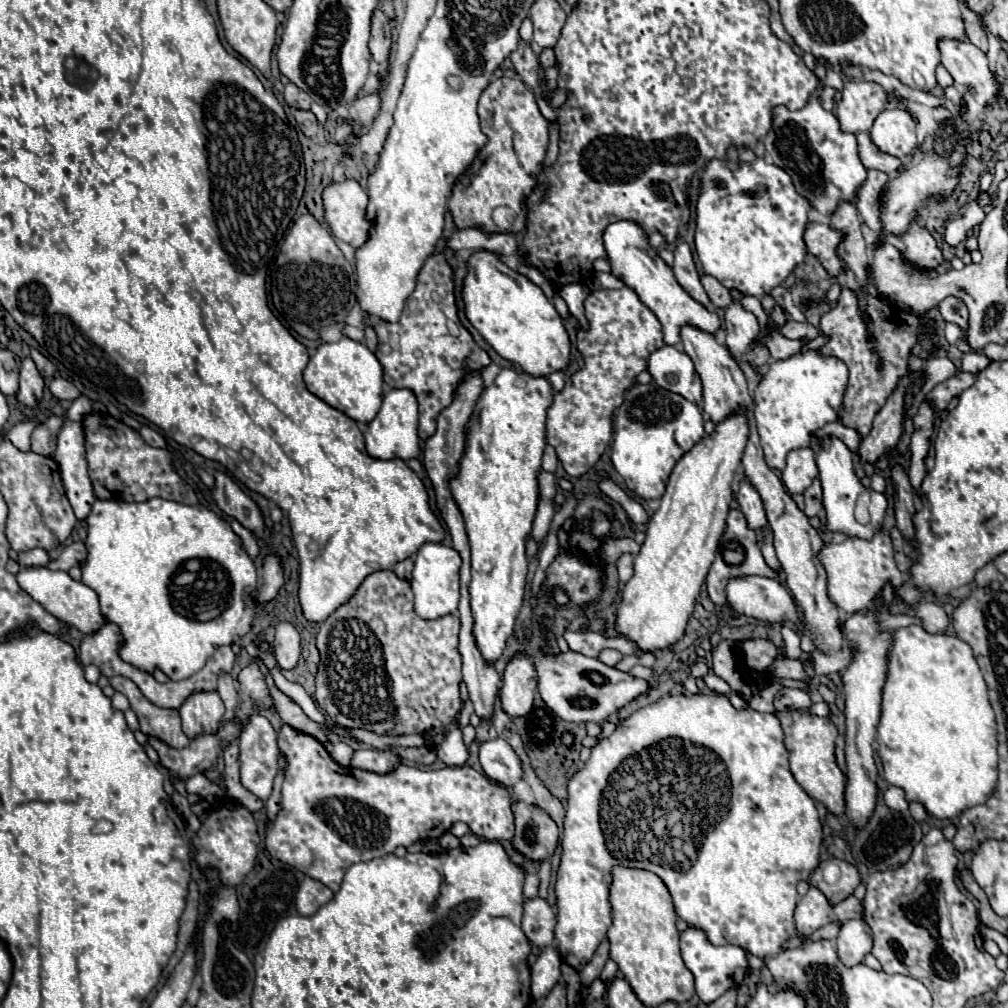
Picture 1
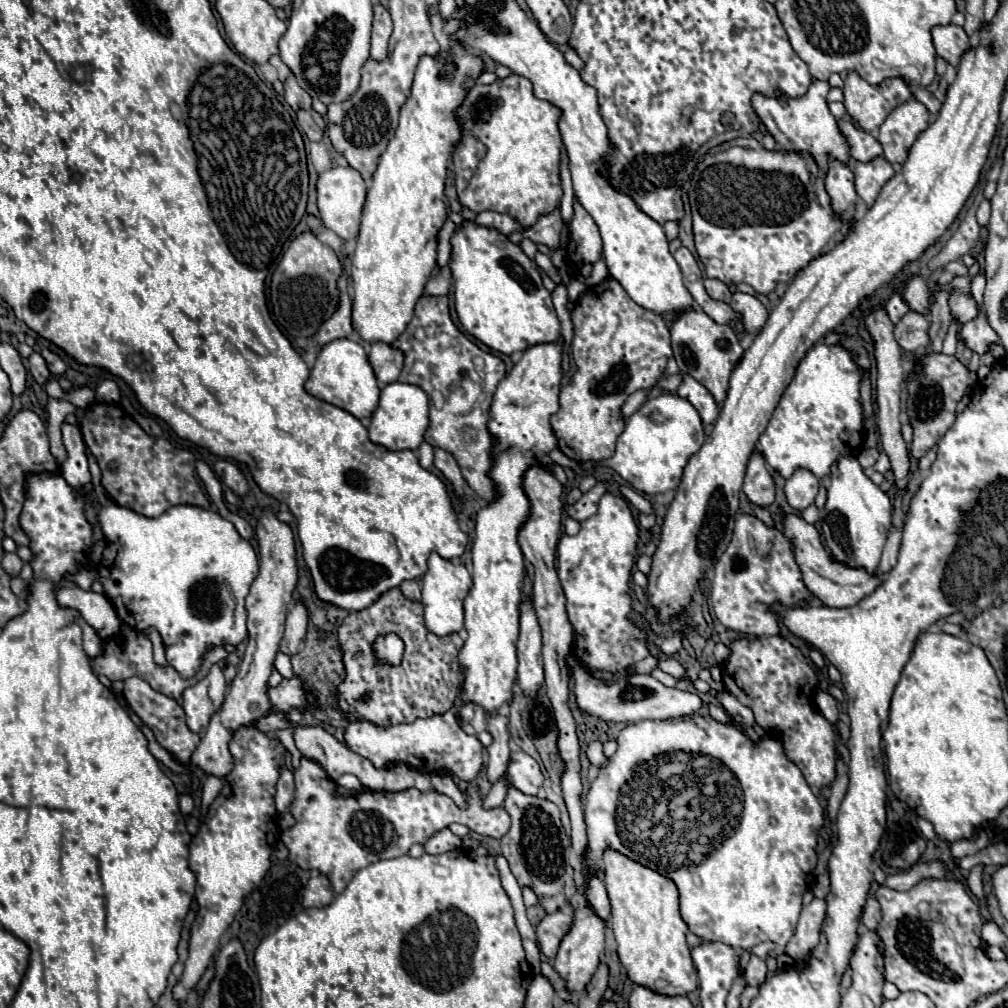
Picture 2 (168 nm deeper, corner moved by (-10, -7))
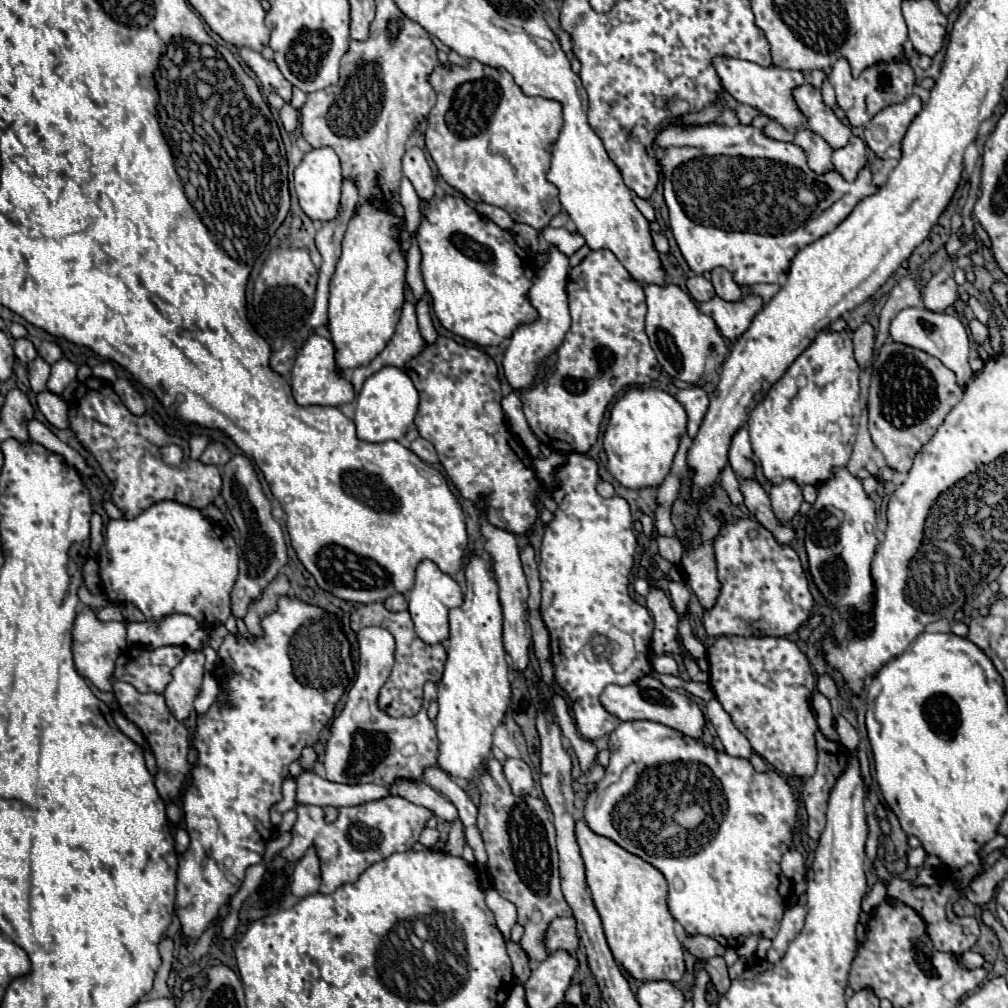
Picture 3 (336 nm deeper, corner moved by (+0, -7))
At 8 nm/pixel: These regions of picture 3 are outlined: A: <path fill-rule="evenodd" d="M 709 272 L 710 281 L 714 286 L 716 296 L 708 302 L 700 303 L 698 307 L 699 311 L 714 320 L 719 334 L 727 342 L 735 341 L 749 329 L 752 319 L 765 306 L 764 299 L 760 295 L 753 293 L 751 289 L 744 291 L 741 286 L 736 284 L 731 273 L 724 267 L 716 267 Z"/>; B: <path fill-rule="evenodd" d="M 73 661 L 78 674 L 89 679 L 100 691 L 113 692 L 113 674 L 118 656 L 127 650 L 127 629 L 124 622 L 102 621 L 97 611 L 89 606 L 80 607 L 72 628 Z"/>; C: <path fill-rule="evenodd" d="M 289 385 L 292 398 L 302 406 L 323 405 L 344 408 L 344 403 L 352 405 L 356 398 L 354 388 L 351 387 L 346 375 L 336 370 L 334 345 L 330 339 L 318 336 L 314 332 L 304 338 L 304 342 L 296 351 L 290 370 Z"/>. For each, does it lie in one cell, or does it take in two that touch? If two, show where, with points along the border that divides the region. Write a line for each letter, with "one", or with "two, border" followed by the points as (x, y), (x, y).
A: two, border (744, 291), (738, 299), (725, 300), (716, 296)
B: one
C: one

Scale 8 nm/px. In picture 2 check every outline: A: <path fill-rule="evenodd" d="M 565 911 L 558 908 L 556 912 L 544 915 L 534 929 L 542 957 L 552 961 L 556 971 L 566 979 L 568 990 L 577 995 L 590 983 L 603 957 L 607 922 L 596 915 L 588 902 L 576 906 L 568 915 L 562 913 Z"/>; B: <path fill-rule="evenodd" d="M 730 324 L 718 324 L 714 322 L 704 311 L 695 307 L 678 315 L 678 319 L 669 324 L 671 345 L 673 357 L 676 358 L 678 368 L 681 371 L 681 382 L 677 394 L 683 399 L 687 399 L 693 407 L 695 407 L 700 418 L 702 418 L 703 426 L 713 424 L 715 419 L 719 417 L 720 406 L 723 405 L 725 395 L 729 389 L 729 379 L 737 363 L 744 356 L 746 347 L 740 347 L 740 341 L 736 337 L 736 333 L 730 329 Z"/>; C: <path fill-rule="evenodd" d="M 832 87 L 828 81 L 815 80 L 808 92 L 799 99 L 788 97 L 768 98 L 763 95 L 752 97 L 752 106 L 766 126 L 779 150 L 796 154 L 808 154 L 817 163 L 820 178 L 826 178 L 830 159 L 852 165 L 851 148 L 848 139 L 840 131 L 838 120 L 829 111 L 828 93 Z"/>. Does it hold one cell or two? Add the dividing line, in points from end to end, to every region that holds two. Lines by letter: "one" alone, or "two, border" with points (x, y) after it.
A: two, border (571, 912), (571, 924), (563, 935), (552, 960)
B: two, border (681, 373), (688, 372), (698, 380), (719, 407)
C: one

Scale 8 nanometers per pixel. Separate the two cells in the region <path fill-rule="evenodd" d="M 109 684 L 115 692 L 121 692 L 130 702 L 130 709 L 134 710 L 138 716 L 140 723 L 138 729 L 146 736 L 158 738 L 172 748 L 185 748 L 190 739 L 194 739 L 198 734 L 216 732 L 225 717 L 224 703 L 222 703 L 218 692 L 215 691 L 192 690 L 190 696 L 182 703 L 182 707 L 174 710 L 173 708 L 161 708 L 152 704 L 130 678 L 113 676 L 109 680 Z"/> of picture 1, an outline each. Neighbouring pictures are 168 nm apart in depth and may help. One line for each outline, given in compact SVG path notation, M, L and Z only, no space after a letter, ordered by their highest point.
M113 676L109 684L115 692L121 692L130 702L140 723L138 729L148 737L158 738L172 748L182 749L188 746L190 739L182 732L178 710L161 708L146 699L140 688L125 676Z
M192 690L178 712L182 732L189 739L198 734L216 732L225 717L224 703L215 691Z

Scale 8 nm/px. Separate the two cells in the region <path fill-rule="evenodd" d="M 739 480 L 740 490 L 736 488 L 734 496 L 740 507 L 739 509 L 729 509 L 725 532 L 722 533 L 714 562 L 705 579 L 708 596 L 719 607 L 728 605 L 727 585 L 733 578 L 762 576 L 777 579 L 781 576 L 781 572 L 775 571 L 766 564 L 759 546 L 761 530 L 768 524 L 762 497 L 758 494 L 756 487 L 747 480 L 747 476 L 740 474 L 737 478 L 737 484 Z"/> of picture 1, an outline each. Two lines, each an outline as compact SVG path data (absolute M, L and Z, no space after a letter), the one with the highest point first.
M740 474L737 478L737 484L739 480L740 490L736 488L734 492L734 496L740 505L739 509L744 514L750 528L760 534L762 528L768 524L762 497L758 494L756 487L747 480L747 476Z
M729 509L725 532L719 541L719 547L714 562L705 579L707 593L710 600L716 605L728 605L727 585L733 578L742 576L762 576L766 578L780 578L781 572L775 571L766 564L759 546L760 534L750 528L748 521L740 509Z

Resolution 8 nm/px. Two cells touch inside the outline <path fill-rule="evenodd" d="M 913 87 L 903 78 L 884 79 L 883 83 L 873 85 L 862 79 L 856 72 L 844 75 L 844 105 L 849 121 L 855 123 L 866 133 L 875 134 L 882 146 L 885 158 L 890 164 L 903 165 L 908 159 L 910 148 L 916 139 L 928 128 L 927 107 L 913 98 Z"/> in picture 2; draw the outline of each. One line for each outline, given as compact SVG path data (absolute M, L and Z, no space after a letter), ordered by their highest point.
M847 72L844 75L844 105L846 106L847 117L849 121L855 123L860 129L866 133L877 134L880 126L885 119L903 103L913 98L913 87L909 86L903 78L888 78L884 79L883 83L873 85L862 79L856 72Z
M909 99L896 107L885 119L876 136L890 164L903 165L910 148L928 128L929 112L917 99Z

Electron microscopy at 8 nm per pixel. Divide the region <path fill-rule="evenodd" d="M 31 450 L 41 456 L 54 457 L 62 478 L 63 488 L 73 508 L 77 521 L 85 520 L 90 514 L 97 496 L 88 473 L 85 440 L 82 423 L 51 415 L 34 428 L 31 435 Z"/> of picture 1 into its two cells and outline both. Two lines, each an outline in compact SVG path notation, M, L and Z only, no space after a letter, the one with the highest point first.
M47 416L32 432L31 450L41 456L54 457L57 449L57 433L63 422L64 418L61 416Z
M64 418L57 433L54 460L59 466L63 488L77 521L85 520L97 496L88 473L82 423Z

